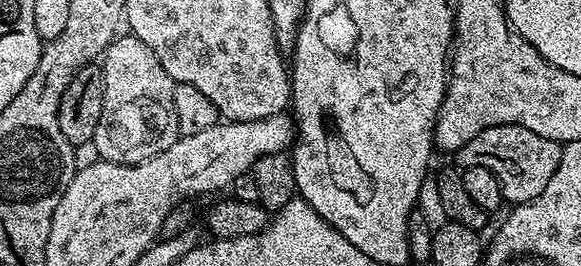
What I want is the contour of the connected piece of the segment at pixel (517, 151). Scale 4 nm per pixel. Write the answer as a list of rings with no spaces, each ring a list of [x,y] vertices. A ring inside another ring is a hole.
[[[492,126],[479,132],[479,136],[471,136],[471,140],[455,152],[455,162],[461,168],[478,166],[487,168],[487,172],[495,172],[505,202],[520,204],[535,200],[535,196],[547,188],[547,180],[551,180],[555,168],[559,168],[561,147],[562,143],[547,140],[522,126]]]

